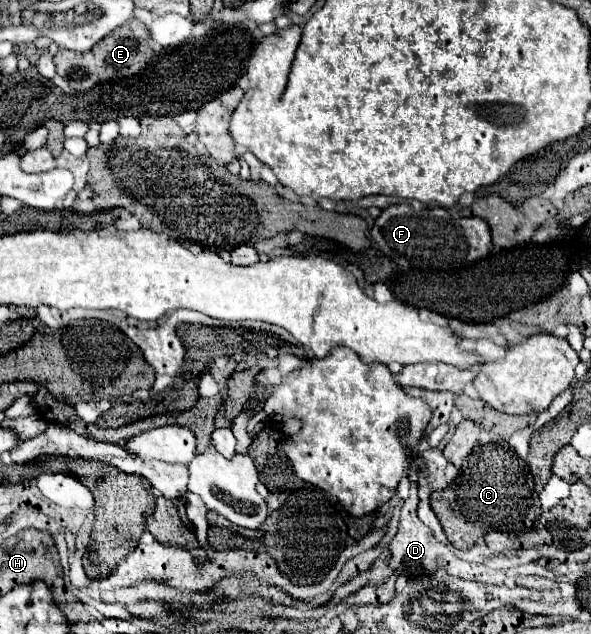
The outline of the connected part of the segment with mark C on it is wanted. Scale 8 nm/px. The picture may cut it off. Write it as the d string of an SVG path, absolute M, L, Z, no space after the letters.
M501 440L477 444L469 458L465 458L459 476L451 482L451 486L431 494L431 508L441 520L449 542L459 550L469 550L479 536L485 536L493 530L521 534L529 530L541 512L529 464L525 464L525 460L519 458L505 440L503 446Z

